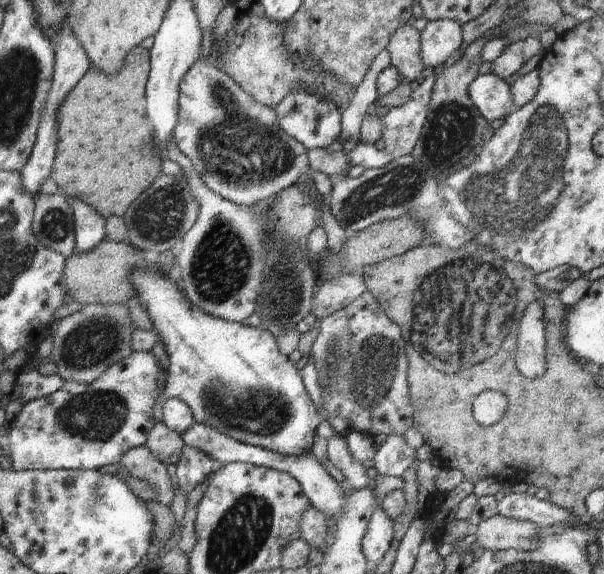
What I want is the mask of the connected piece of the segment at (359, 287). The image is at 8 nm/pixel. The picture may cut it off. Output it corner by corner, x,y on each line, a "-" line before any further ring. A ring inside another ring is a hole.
361,273
324,280
313,299
312,313
318,320
344,310
368,291

